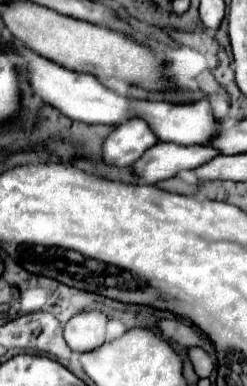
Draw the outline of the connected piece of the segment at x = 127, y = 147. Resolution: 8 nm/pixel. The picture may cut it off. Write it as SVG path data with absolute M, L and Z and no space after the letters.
M132 118L120 124L102 144L102 160L110 166L132 166L150 146L158 140L150 134L148 124L140 118Z

